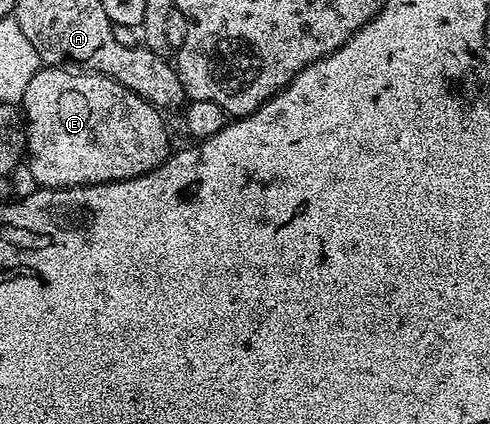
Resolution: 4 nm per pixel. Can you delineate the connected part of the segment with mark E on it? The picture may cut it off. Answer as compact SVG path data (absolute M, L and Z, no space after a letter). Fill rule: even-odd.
M41 67L26 87L22 109L26 114L26 164L45 189L134 179L154 171L170 156L161 110L100 73Z

